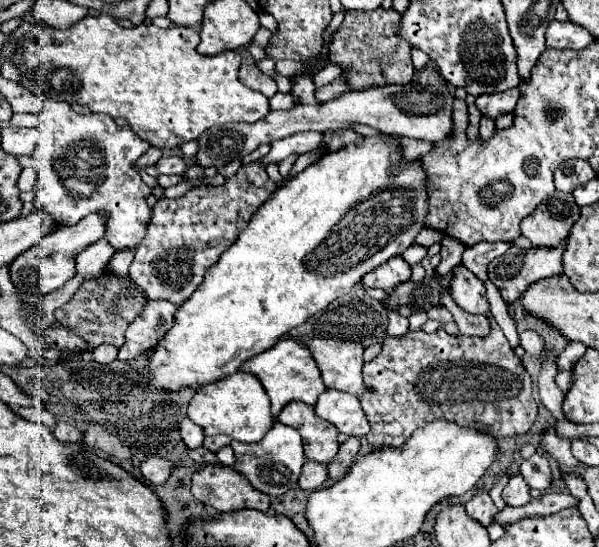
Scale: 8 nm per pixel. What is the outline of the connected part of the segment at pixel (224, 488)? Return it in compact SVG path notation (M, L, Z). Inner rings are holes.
M205 466L193 474L191 484L193 496L217 508L219 512L235 512L243 508L267 512L269 496L251 488L251 482L235 468L227 466Z

